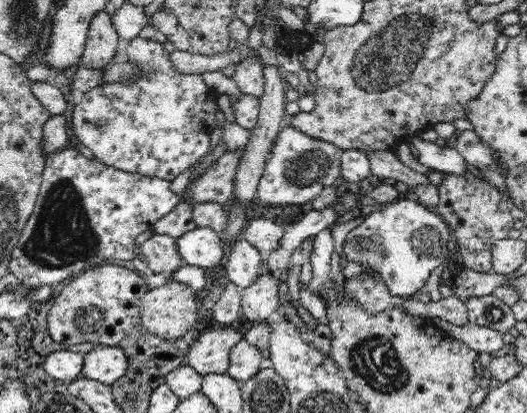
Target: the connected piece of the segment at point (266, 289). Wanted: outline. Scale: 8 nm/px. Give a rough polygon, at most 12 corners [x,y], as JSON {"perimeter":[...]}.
{"perimeter":[[266,271],[241,289],[245,319],[273,320],[280,281]]}

